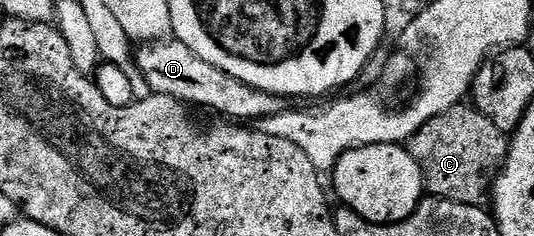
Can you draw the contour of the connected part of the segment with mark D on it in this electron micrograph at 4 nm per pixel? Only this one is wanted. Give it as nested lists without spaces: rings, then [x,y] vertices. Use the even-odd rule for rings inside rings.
[[[167,38],[161,42],[150,42],[138,52],[138,68],[146,79],[146,84],[151,93],[160,96],[171,96],[181,100],[187,106],[199,104],[202,108],[211,108],[219,112],[219,117],[230,122],[261,122],[268,118],[287,111],[287,97],[268,94],[264,90],[256,90],[240,78],[232,78],[232,74],[224,74],[212,62],[204,62],[188,46],[184,46],[179,40]]]

